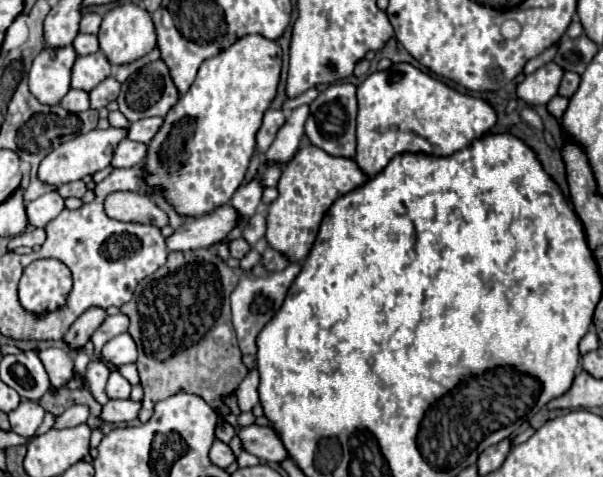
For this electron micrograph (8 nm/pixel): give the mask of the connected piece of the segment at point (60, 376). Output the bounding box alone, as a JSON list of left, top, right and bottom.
[38,349,88,389]

